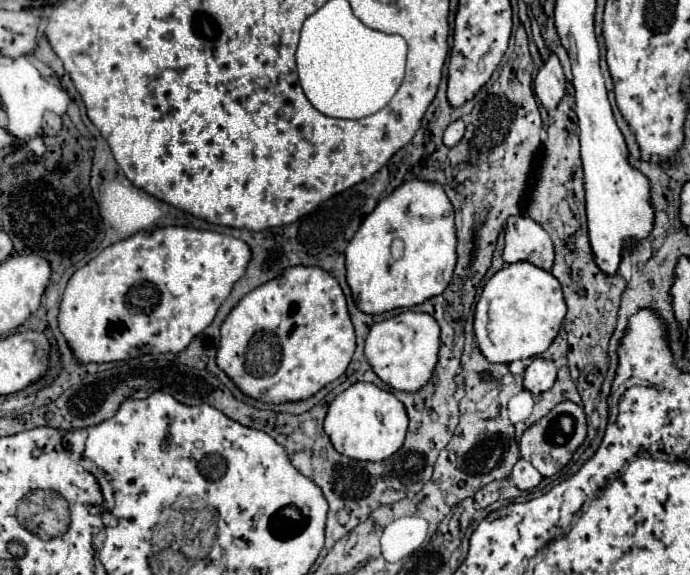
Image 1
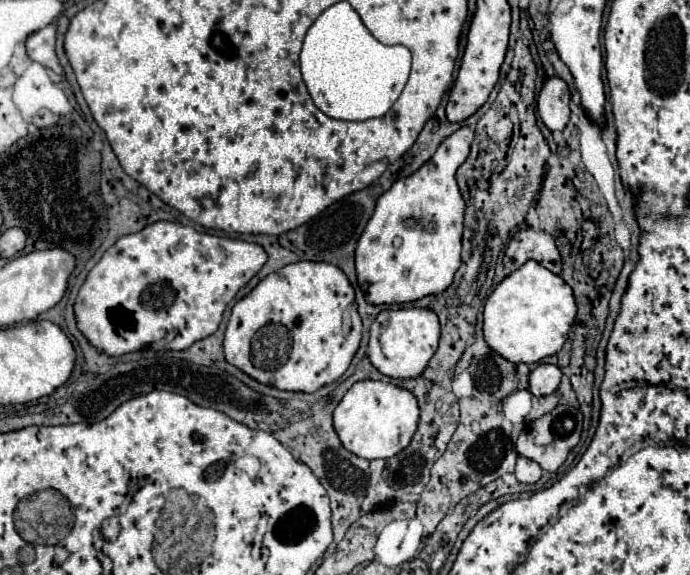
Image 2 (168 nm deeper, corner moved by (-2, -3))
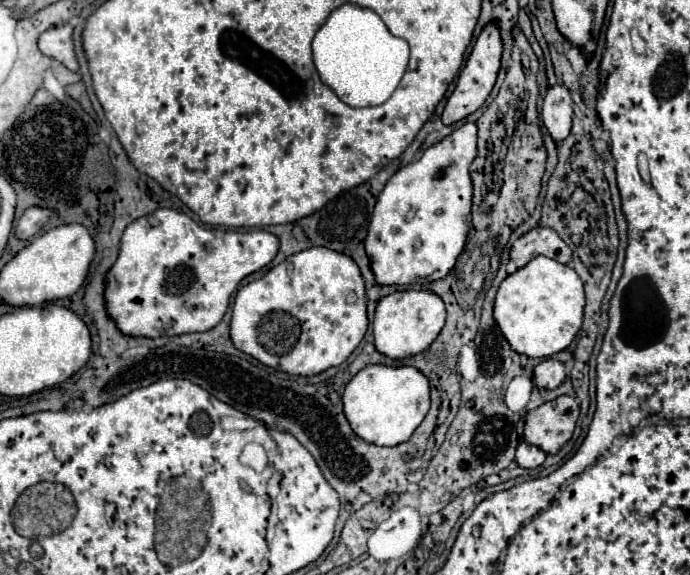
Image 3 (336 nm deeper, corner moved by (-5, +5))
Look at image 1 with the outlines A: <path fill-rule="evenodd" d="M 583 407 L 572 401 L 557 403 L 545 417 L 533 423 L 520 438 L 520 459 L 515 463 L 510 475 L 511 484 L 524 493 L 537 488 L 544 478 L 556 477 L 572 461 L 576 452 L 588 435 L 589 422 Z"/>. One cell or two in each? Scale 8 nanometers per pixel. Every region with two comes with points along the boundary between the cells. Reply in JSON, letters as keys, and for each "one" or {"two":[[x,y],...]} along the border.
{"A":{"two":[[520,458],[524,458],[543,478]]}}

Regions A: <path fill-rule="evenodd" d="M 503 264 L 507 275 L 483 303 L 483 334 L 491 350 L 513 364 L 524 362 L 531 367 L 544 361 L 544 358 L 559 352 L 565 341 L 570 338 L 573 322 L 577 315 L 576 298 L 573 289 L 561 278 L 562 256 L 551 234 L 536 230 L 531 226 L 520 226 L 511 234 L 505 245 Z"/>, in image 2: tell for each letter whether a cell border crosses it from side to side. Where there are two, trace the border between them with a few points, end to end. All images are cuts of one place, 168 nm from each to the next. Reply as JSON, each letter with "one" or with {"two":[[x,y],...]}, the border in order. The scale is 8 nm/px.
{"A":{"two":[[507,273],[516,269],[525,261],[535,259],[544,267],[559,275]]}}

